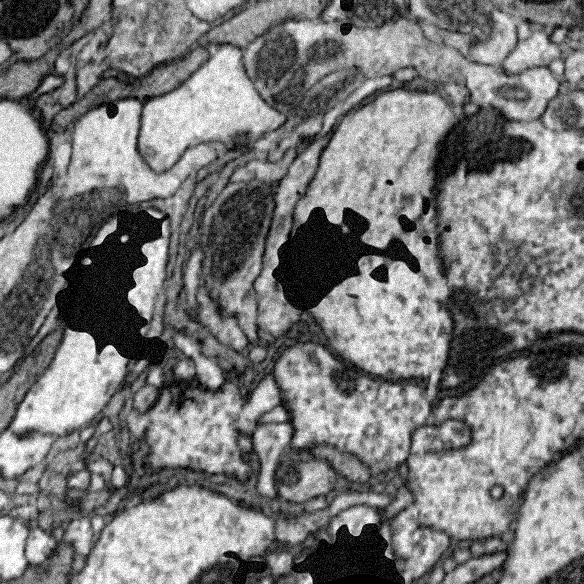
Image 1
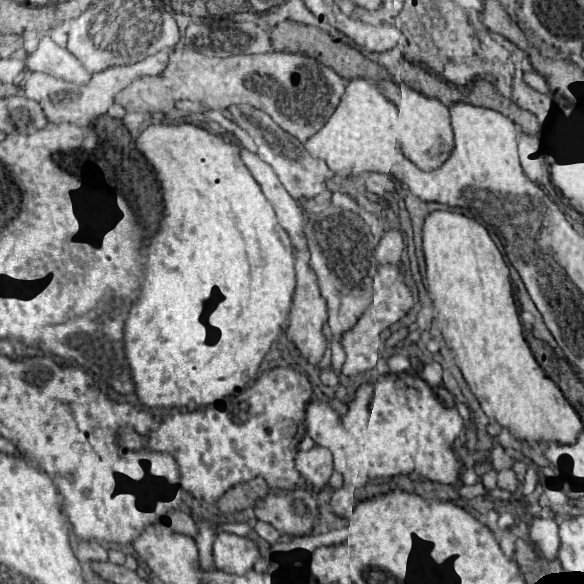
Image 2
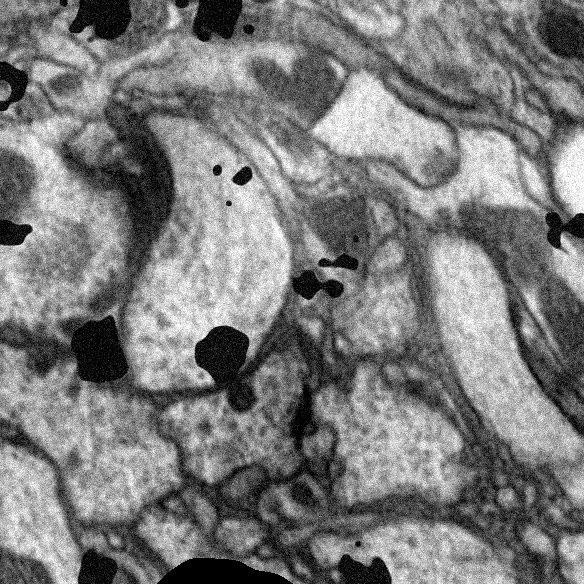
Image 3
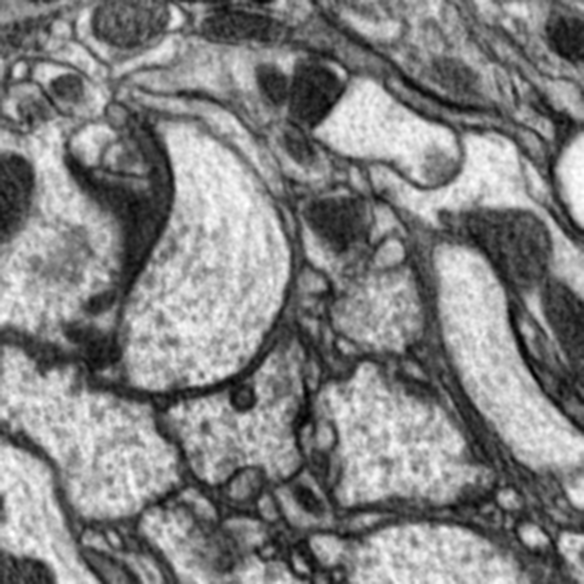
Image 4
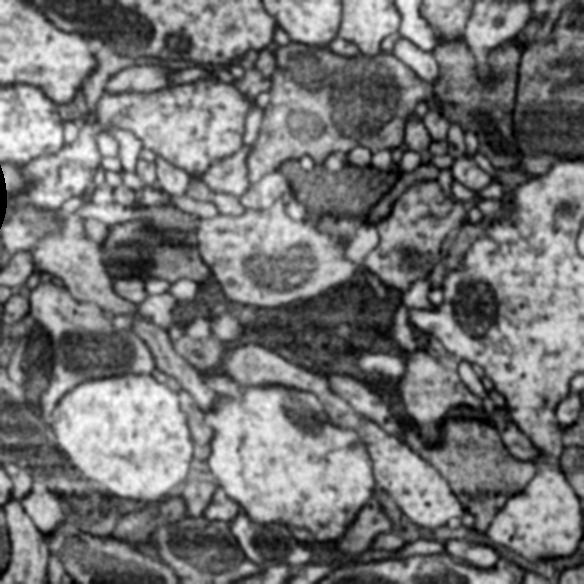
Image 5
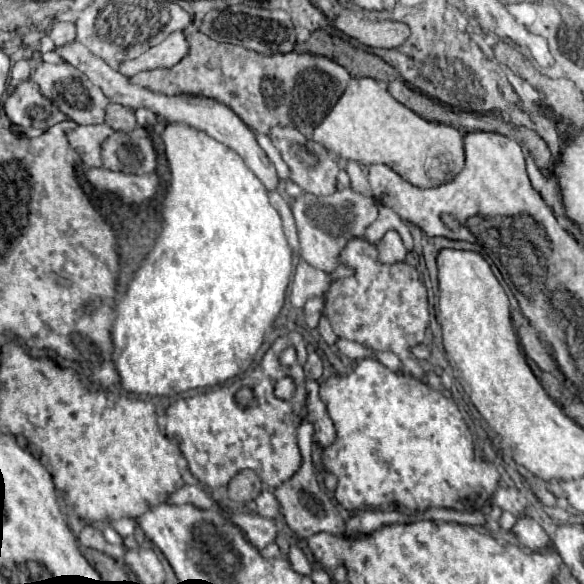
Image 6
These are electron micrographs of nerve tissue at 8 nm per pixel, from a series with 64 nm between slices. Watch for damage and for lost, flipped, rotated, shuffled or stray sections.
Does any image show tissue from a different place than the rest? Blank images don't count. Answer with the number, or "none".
5

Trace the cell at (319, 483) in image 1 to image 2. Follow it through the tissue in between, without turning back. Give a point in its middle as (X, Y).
(295, 512)

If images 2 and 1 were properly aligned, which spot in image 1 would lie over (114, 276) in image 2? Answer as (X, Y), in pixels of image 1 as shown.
(466, 274)

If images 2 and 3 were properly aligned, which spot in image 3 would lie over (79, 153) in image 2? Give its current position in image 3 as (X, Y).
(80, 138)

